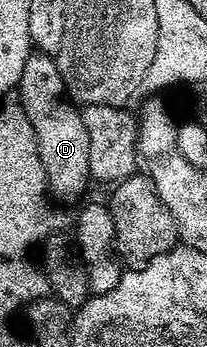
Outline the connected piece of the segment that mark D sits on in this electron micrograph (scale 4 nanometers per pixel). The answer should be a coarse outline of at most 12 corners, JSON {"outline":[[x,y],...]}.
{"outline":[[33,51],[18,103],[53,197],[90,184],[90,134],[55,59]]}

